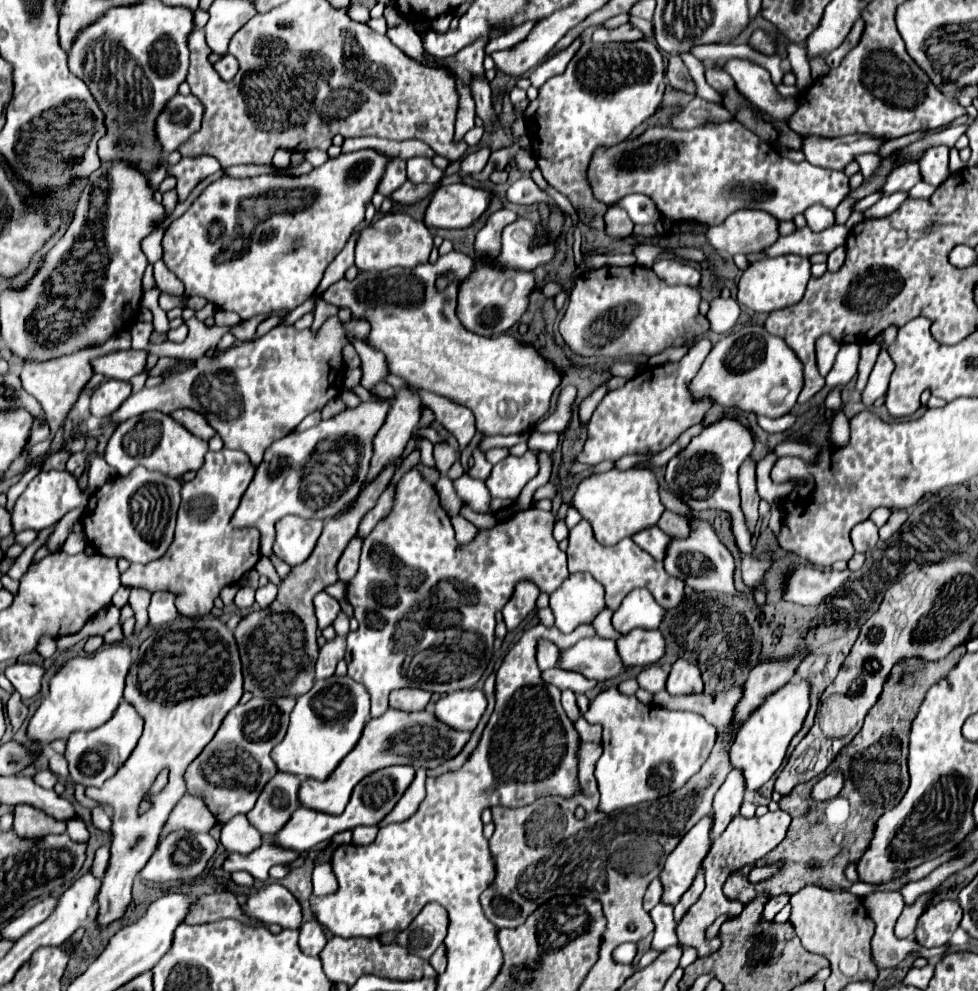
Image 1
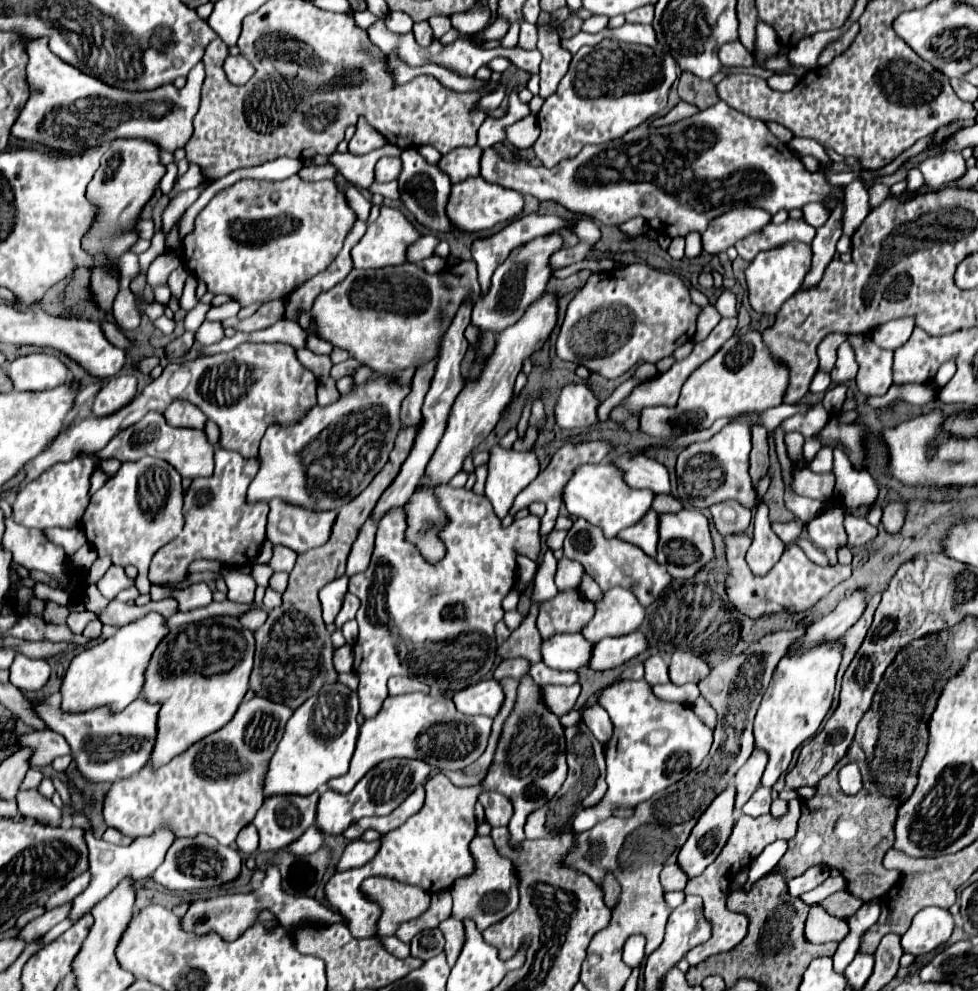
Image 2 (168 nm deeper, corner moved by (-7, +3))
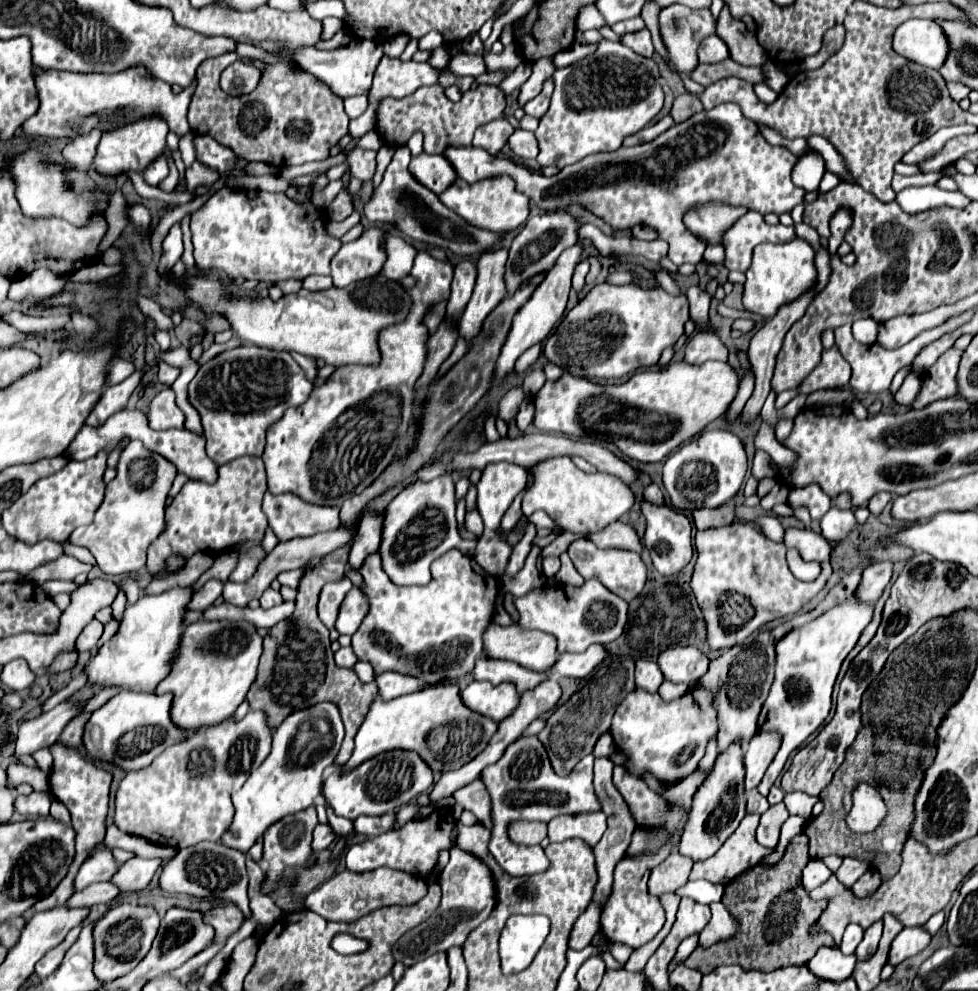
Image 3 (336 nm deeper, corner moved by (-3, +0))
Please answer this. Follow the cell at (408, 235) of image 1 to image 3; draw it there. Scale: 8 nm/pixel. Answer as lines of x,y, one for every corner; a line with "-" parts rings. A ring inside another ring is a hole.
369,228
357,240
341,246
331,260
331,278
335,288
345,288
363,278
371,278
381,270
385,262
385,252
379,246
381,238
383,230

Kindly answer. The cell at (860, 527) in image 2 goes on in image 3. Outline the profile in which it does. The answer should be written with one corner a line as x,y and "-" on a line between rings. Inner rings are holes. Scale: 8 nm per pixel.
831,506
831,510
821,518
821,534
827,540
843,540
855,526
857,520
853,512
841,510
837,506

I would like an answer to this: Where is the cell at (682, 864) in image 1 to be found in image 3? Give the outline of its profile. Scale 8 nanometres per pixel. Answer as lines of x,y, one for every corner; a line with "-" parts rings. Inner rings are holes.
735,742
727,750
717,754
713,772
697,788
693,796
691,814
689,814
685,832
681,836
679,852
685,856
691,856
695,862
713,856
723,846
723,842
737,830
739,822
747,814
745,806
747,802
743,794
743,748
739,742

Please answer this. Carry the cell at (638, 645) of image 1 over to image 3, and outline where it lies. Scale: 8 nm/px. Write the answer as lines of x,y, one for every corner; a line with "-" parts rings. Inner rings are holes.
595,644
581,654
561,654
559,660
549,670
549,676
569,676
569,678
587,678
607,656
605,648

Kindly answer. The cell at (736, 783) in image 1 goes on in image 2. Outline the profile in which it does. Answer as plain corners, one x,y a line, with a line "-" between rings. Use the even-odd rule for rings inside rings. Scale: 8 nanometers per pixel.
753,751
751,757
747,759
747,763
735,775
735,789
737,789
737,795
735,795
735,817
741,815
741,807
749,801
749,797
759,787
765,765
767,765
767,753
765,751

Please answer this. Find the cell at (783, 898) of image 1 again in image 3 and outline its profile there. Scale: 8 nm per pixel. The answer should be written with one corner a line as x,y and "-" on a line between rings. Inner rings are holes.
811,860
803,870
803,886
805,886
805,890
811,892
813,888
821,886
823,882
829,880
831,874
833,872
821,860

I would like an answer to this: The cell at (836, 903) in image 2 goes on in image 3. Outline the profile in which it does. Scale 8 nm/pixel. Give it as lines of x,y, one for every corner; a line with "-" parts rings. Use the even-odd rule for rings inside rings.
797,834
785,848
781,860
773,866
757,864
755,868
743,872
733,882
725,886
723,904
731,912
731,916
739,922
739,932
731,936
731,940
721,940
711,948
695,948
693,954
685,960
687,968
695,968
701,974
711,972
723,964
737,964
741,968
755,968
761,972
771,972
777,968
807,964
811,956
815,956
819,946
835,946
833,938
825,932
813,934
811,924
815,924
827,906
825,900
811,900
801,884
801,872
807,866
807,836
-
777,898
777,910
773,908

